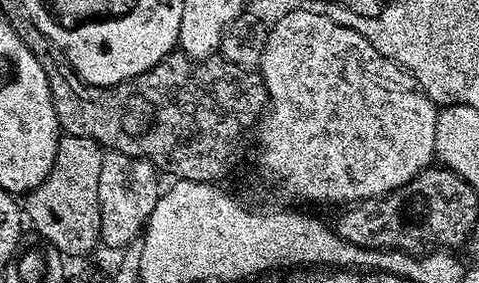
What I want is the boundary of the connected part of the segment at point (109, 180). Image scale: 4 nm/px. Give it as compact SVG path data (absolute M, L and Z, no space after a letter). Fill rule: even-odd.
M111 151L103 155L100 166L100 234L103 245L121 250L141 237L160 195L158 179L158 169L138 156Z

